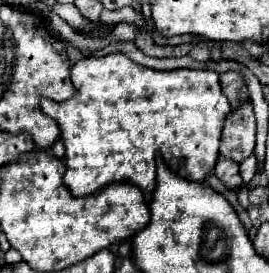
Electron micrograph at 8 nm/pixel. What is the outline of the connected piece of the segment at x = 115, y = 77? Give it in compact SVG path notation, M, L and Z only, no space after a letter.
M108 54L102 58L84 58L80 62L76 62L72 66L72 84L76 88L76 94L66 100L66 102L52 102L52 100L42 100L42 112L48 114L50 118L54 118L60 126L62 132L62 140L66 146L66 174L64 174L64 184L68 186L70 194L76 198L84 198L84 196L94 196L98 194L102 188L106 188L112 182L130 182L134 186L138 186L142 192L152 192L156 186L156 156L160 154L164 164L178 176L192 180L192 182L204 182L206 176L210 174L210 170L216 166L218 158L220 158L220 138L222 138L222 128L224 128L224 120L230 114L230 104L228 98L222 94L220 84L218 84L218 74L216 72L208 72L208 70L172 70L172 72L158 72L158 70L150 70L150 68L142 68L136 62L132 62L126 54Z

